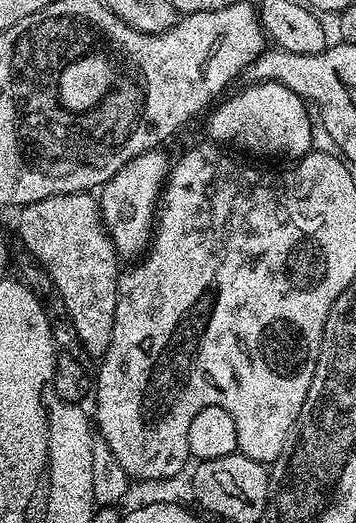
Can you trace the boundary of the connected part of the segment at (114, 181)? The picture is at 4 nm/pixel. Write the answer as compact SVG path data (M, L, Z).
M150 149L127 161L123 169L119 169L119 173L115 173L115 177L108 179L104 187L100 188L101 220L113 238L113 247L122 260L136 260L144 256L153 237L159 200L170 170L171 159L161 149Z

